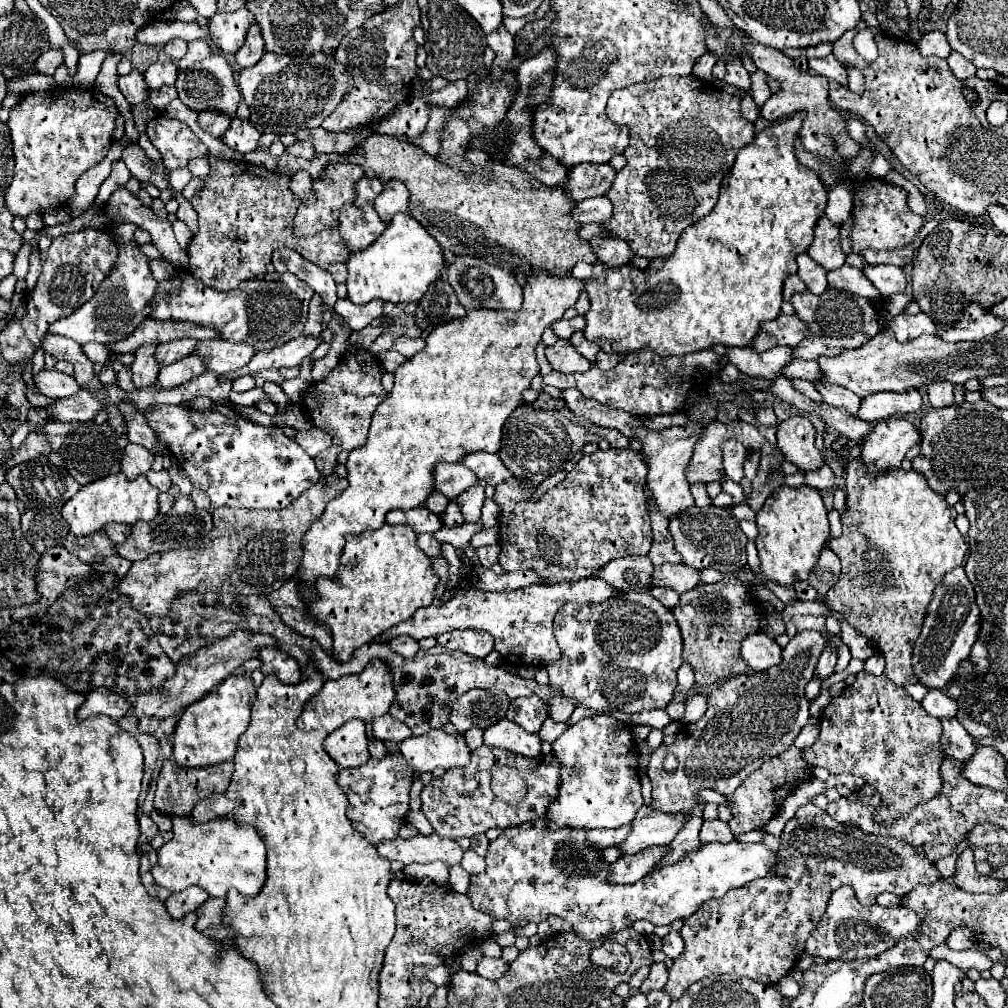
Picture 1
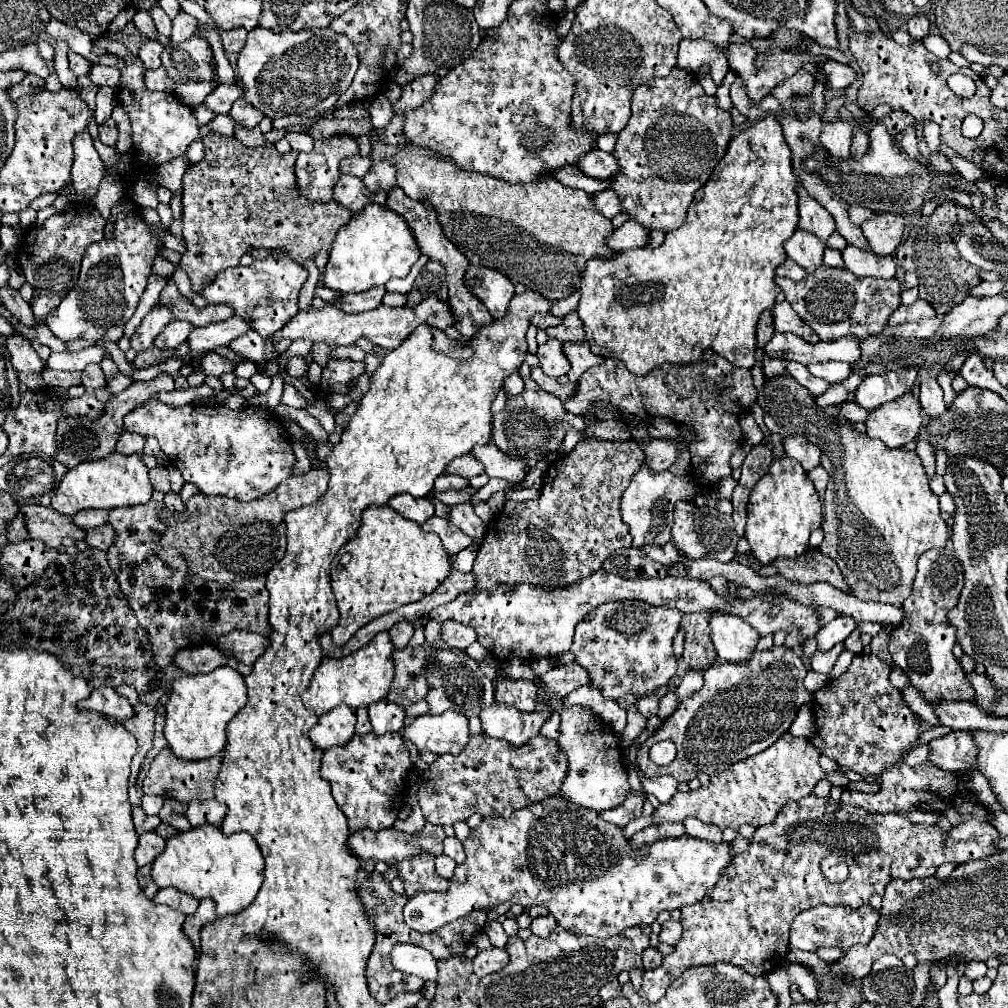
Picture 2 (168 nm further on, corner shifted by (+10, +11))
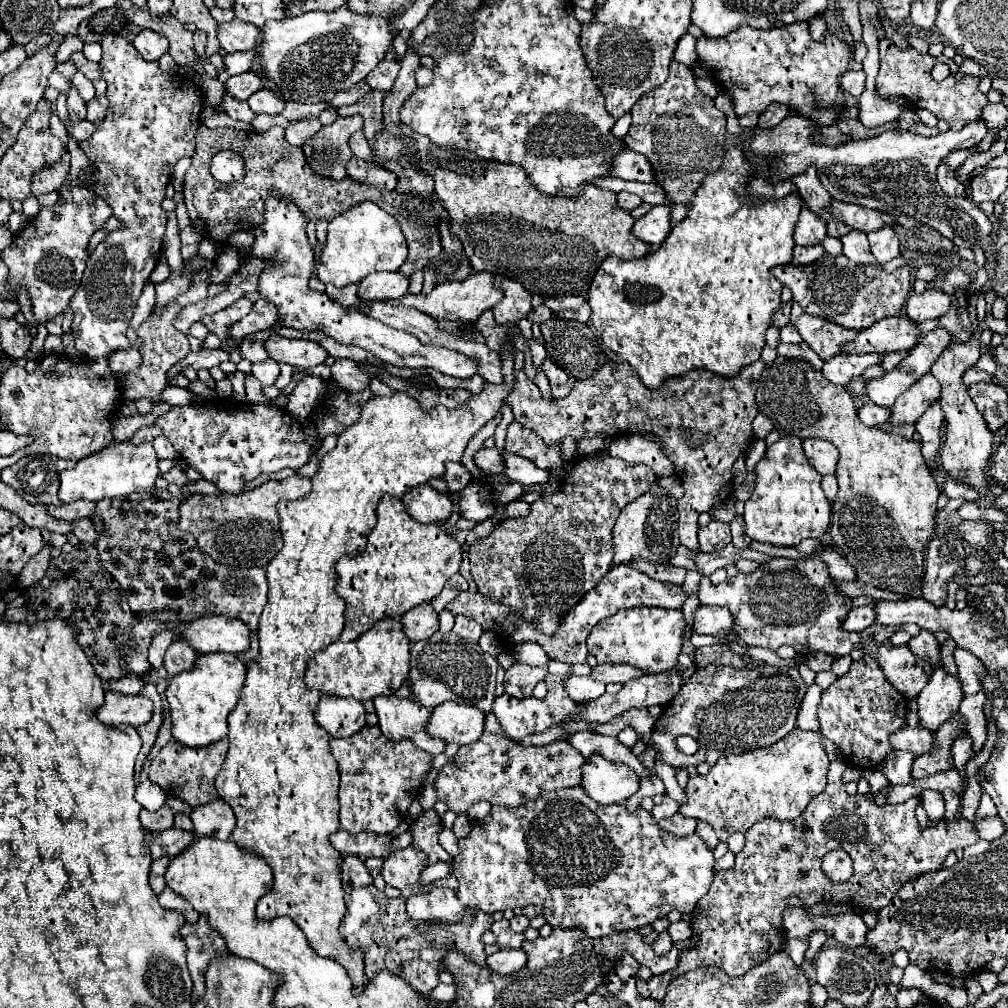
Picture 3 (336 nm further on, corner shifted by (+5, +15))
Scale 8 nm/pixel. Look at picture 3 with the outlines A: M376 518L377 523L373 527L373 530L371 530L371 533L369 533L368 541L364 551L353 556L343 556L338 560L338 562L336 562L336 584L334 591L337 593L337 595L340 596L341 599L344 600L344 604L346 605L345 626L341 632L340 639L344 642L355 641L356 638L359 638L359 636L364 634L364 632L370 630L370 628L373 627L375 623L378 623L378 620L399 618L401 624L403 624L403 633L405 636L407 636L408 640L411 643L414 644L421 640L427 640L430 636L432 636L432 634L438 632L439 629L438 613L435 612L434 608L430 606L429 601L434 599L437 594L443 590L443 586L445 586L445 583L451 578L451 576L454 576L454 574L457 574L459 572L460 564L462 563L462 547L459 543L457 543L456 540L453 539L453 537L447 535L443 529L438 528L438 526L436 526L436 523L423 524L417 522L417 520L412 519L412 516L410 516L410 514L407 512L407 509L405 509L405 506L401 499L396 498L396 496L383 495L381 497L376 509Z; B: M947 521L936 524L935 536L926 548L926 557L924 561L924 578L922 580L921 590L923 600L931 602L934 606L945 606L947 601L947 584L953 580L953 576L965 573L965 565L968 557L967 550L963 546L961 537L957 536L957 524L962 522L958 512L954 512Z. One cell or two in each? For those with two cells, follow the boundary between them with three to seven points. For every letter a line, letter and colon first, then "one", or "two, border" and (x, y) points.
A: two, border (428, 602), (413, 606), (399, 618)
B: one

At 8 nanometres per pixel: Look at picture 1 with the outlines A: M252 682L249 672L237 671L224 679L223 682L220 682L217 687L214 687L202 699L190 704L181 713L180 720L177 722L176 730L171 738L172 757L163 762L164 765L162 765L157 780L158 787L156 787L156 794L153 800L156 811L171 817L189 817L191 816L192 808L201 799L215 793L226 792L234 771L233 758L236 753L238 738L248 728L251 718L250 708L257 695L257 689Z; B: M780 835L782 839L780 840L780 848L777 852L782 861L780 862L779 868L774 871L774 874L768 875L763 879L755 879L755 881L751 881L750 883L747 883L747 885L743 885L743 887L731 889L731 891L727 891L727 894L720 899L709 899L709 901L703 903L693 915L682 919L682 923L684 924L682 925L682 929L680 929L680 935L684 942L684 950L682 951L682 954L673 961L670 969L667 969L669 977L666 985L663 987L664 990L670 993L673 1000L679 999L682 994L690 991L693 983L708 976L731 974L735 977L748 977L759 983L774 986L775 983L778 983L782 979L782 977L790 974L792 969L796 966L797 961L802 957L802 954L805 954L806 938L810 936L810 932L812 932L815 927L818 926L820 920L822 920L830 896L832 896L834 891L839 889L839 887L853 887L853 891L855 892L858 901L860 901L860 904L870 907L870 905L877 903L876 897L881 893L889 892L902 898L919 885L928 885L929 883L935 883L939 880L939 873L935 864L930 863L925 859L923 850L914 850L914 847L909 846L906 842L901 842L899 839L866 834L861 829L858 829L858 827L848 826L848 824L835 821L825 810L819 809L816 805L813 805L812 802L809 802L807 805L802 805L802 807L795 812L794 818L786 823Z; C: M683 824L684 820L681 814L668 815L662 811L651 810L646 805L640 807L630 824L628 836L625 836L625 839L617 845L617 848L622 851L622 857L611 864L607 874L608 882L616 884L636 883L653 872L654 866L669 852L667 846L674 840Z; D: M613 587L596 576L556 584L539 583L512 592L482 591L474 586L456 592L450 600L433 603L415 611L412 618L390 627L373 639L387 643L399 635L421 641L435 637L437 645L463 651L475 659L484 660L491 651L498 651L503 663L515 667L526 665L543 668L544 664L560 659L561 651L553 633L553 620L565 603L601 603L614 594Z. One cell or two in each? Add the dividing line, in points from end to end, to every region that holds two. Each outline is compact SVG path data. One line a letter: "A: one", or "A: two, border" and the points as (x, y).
A: two, border (172, 757), (179, 765), (189, 767), (210, 765), (221, 760), (232, 760)
B: one
C: two, border (666, 846), (647, 846), (633, 854), (624, 854), (622, 856)
D: two, border (436, 637), (442, 632), (456, 628), (475, 628), (485, 630), (493, 639), (495, 648)

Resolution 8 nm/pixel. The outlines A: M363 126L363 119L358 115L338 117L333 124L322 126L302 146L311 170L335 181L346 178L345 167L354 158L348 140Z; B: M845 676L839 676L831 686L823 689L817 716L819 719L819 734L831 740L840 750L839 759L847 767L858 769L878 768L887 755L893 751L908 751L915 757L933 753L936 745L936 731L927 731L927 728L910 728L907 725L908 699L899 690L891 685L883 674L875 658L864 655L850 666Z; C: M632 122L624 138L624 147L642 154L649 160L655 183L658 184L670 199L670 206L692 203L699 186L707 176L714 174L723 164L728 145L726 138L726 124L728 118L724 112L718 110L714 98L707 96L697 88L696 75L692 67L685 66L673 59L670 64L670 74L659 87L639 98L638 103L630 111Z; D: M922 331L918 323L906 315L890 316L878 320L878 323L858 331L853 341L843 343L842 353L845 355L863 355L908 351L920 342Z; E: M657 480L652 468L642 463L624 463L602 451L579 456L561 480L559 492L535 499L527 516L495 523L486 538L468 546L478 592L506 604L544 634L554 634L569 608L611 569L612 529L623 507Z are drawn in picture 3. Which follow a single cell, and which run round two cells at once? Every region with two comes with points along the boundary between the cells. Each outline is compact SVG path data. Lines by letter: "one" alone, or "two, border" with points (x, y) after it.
A: one
B: two, border (906, 725), (889, 737), (890, 744), (894, 750)
C: one
D: one
E: one

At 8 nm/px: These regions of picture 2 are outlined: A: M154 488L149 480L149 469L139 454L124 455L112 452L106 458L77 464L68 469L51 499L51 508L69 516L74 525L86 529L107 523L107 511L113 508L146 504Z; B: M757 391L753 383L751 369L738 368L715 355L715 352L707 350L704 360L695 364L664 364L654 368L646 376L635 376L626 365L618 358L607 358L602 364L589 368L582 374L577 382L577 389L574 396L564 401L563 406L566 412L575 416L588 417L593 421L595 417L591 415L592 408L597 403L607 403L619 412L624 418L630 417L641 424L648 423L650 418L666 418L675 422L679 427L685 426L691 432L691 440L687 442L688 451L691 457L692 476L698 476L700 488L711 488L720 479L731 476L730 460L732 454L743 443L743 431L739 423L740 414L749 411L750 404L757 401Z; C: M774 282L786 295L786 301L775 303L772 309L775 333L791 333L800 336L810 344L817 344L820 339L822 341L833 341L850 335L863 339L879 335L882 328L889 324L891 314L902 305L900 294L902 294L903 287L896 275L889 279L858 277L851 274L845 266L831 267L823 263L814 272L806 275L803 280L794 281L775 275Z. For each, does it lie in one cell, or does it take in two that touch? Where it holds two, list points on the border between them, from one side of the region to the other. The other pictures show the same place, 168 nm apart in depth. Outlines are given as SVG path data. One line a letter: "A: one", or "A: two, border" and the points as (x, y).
A: two, border (107, 510), (87, 508), (78, 510), (70, 516)
B: one
C: two, border (786, 300), (793, 311), (820, 338)

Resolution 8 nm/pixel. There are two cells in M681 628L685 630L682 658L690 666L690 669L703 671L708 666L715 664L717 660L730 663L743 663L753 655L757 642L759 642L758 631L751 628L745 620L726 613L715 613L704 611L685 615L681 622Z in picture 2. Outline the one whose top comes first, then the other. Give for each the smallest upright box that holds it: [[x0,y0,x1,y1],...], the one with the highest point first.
[[681,611,719,670],[709,612,759,663]]

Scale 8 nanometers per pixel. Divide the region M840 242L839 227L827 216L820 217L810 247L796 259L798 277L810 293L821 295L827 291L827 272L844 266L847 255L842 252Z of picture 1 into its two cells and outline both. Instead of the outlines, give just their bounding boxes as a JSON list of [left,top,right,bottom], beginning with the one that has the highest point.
[[806,216,847,272],[796,253,827,295]]

